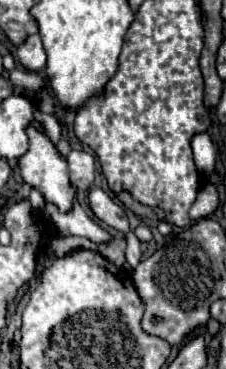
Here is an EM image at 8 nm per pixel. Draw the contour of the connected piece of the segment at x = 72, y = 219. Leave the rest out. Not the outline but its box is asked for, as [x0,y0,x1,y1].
[44,200,112,242]

